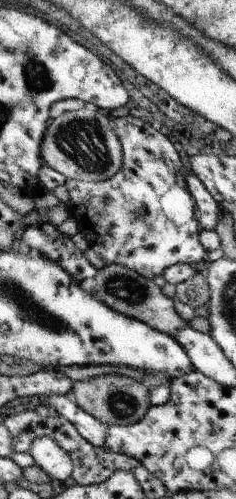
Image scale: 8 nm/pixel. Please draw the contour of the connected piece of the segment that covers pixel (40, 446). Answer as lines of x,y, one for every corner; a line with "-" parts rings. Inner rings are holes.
50,436
37,439
30,453
35,457
38,466
53,479
63,482
74,476
72,451

